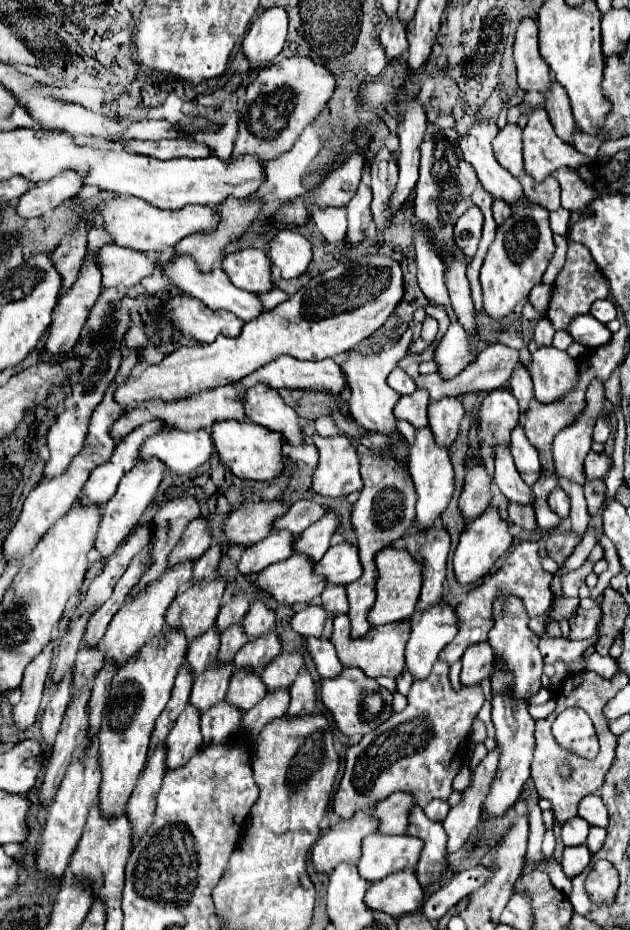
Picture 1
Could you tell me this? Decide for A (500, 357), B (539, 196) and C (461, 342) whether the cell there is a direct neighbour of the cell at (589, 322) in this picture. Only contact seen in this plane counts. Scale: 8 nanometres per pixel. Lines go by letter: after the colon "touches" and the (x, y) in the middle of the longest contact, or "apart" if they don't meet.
A: apart
B: apart
C: apart

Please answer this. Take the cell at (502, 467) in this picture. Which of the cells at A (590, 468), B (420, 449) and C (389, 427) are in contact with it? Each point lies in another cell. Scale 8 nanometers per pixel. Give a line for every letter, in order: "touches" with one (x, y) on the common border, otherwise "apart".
A: apart
B: apart
C: apart

